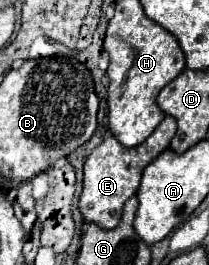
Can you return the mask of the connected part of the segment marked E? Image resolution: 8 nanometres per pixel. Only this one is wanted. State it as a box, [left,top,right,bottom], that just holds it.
[80,115,176,229]

